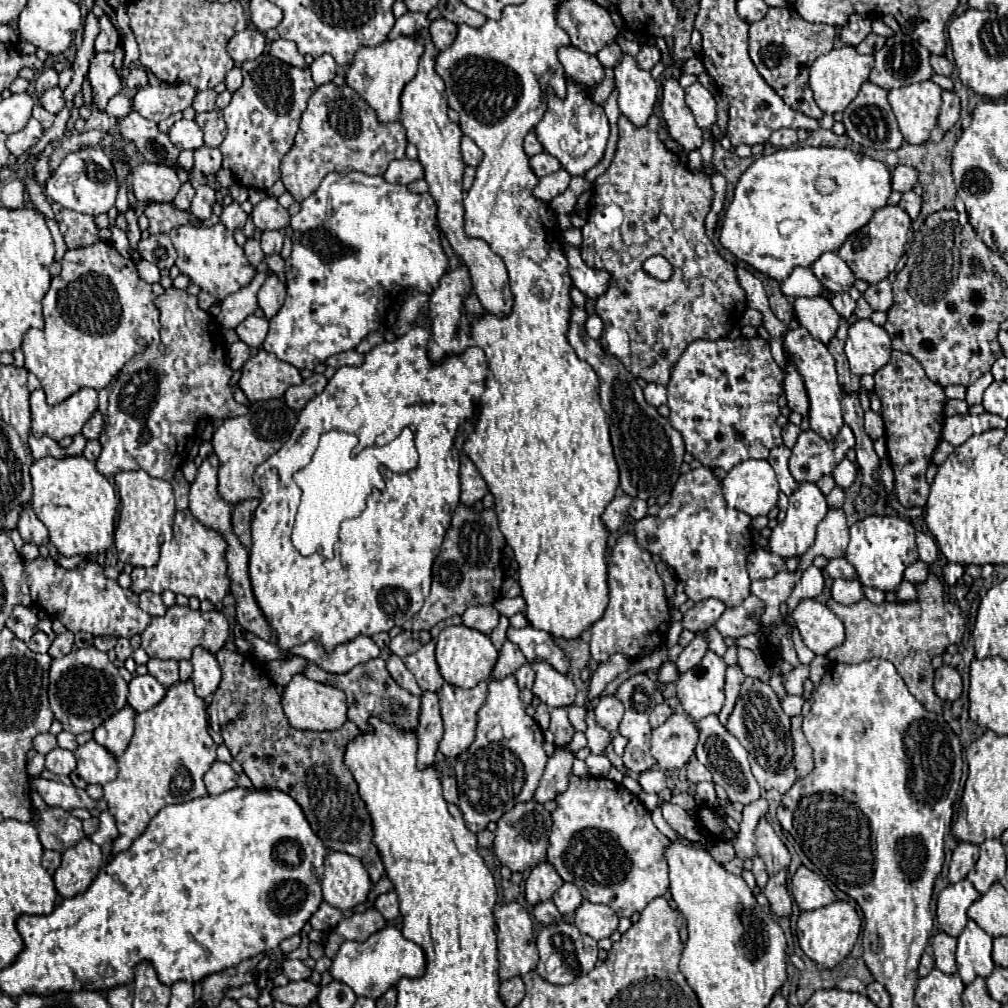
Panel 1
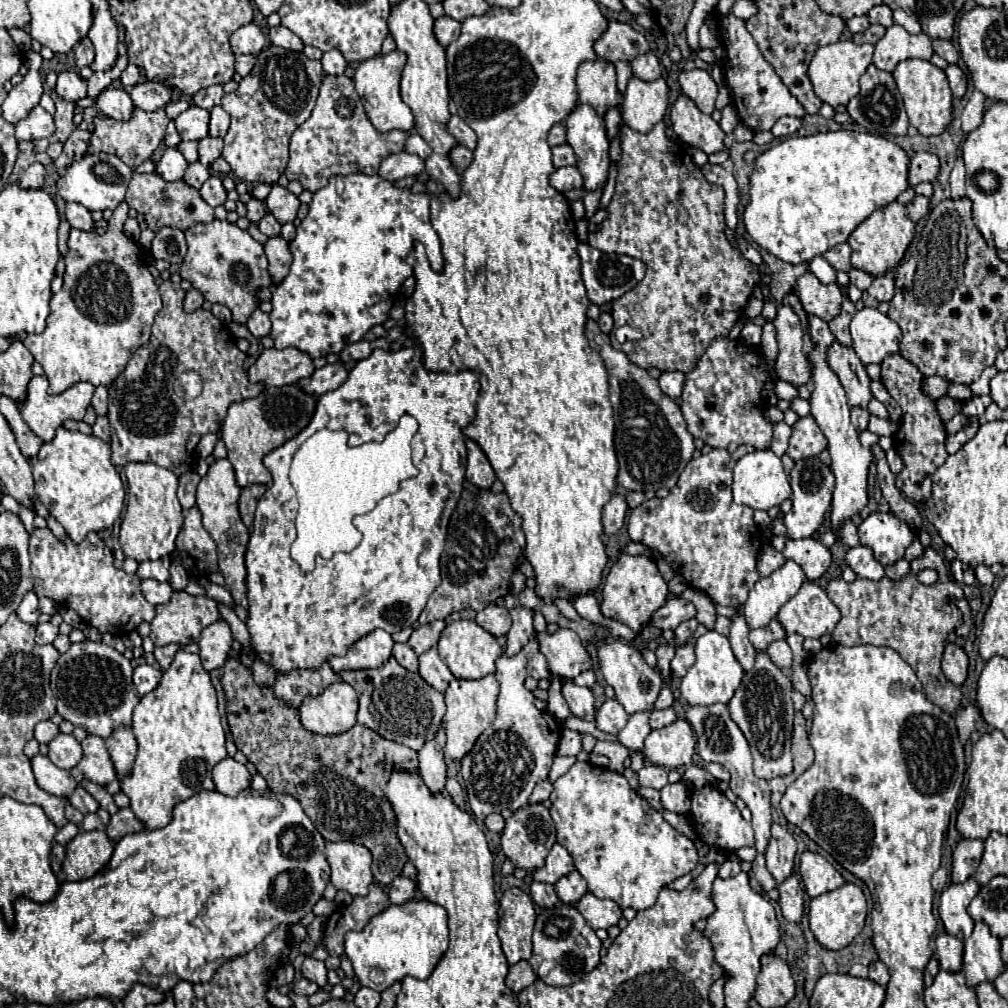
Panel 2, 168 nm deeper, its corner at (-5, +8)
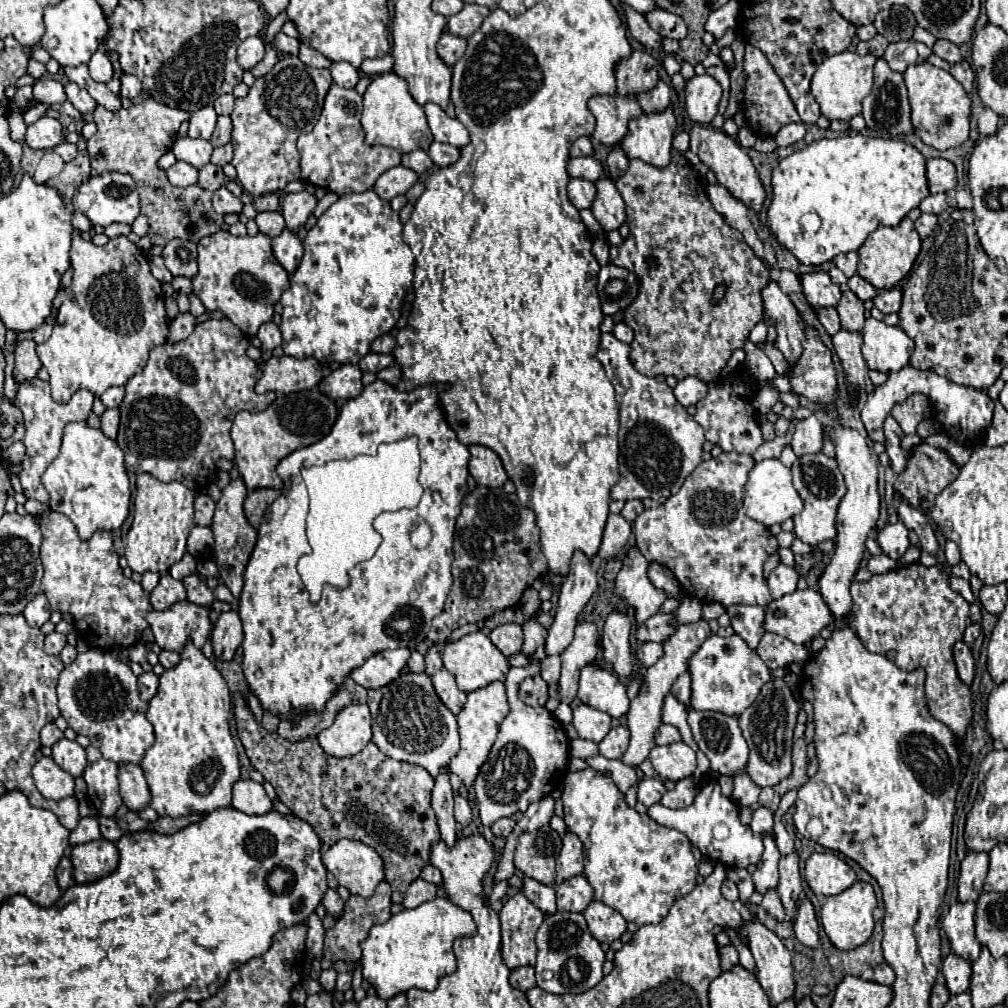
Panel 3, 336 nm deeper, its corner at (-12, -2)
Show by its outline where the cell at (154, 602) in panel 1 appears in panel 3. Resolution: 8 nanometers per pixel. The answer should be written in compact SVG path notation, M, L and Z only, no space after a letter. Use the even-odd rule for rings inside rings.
M161 575L159 585L151 591L151 605L155 611L167 611L177 601L185 599L185 587L181 581L175 581L171 575Z

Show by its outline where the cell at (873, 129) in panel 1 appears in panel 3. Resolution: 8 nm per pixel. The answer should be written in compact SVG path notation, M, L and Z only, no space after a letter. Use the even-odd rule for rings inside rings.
M877 59L877 63L875 63L873 91L863 99L863 117L865 117L867 129L879 137L899 137L899 135L907 135L913 131L903 77L901 77L901 73L891 71L883 59Z

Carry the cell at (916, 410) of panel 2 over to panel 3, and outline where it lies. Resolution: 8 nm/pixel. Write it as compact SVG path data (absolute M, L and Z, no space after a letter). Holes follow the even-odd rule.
M921 443L921 445L913 447L905 471L901 475L897 475L895 491L903 499L907 499L915 509L927 513L927 511L931 511L931 507L935 503L935 497L957 477L957 471L959 471L957 463L943 449L933 447L929 443Z

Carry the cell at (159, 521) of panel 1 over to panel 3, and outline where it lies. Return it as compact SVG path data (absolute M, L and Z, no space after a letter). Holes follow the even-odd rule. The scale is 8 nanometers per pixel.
M149 473L137 475L137 493L133 501L133 525L127 533L125 557L133 571L167 573L169 567L187 553L187 535L193 529L193 497L195 493L179 481L163 483Z

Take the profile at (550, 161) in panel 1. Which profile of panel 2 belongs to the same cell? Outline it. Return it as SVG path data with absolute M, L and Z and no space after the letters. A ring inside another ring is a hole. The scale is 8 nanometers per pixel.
M564 143L564 145L558 145L552 149L554 153L554 167L566 167L566 165L576 165L576 155L574 155L574 149Z

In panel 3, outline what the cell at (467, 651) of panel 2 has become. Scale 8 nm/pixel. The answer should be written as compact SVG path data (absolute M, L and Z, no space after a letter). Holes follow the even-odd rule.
M481 631L469 633L469 635L461 637L459 641L447 643L447 647L443 649L441 657L443 657L445 669L457 679L457 687L461 691L465 691L465 693L481 689L481 687L485 687L485 685L489 685L493 681L503 681L505 679L505 671L509 671L507 657Z

